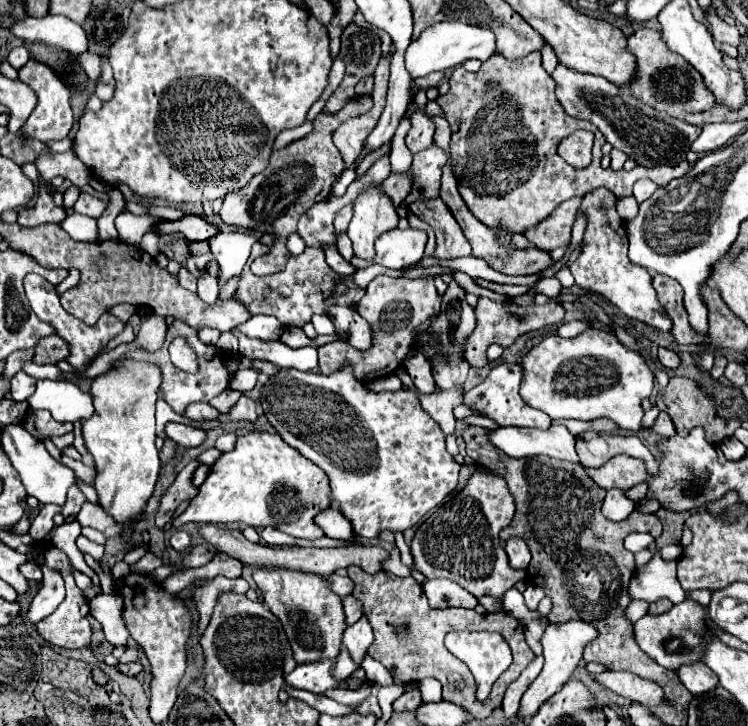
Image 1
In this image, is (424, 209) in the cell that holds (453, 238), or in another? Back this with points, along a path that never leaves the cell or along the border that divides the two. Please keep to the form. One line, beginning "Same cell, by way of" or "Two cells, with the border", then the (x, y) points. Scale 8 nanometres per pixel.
Same cell, by way of (453, 235)

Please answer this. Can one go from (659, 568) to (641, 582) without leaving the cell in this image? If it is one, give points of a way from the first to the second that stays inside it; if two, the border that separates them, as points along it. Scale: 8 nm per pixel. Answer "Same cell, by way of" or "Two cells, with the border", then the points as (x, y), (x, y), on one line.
Same cell, by way of (652, 580)

